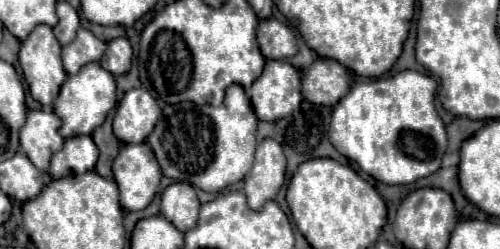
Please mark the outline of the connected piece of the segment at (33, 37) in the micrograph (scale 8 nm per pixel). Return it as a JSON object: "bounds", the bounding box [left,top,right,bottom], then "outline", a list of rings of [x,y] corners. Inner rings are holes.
{"bounds":[18,26,66,104],"outline":[[[36,26],[36,30],[32,30],[32,34],[22,42],[18,56],[32,98],[40,104],[52,104],[62,82],[66,80],[60,44],[56,42],[52,28]]]}

